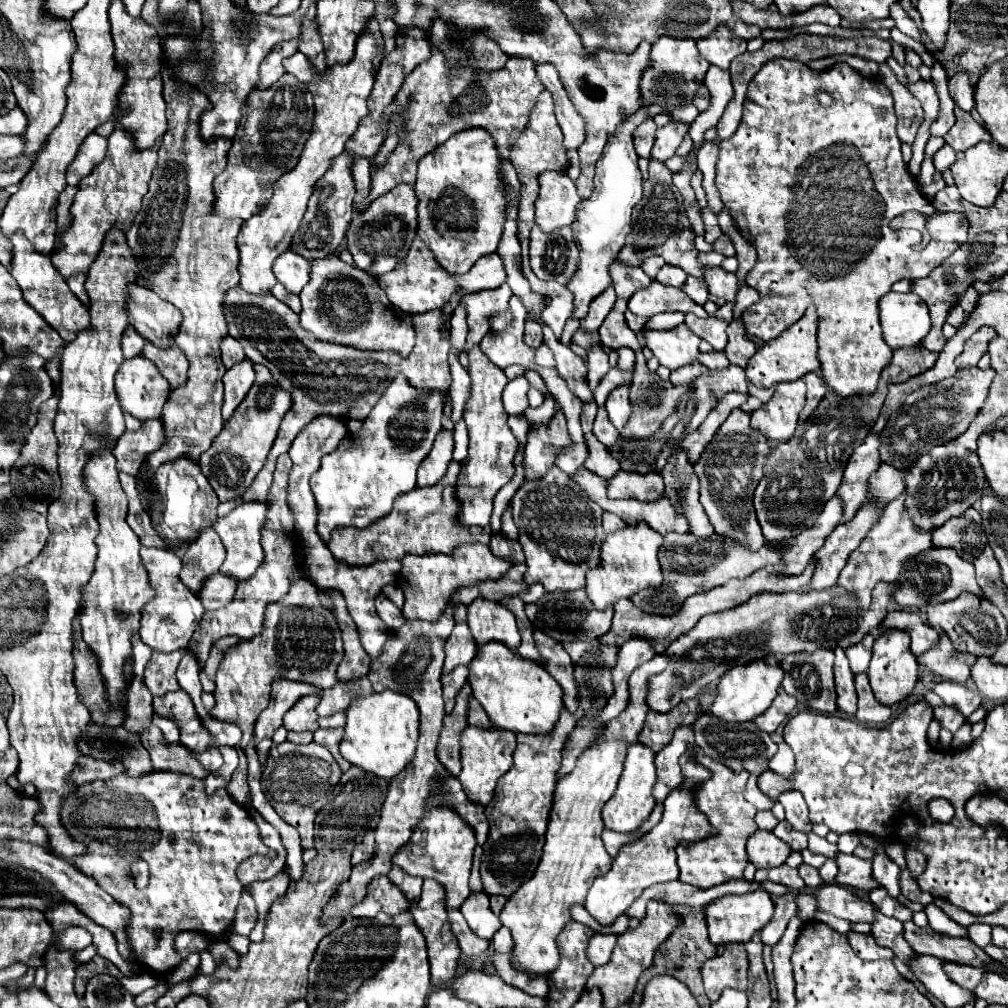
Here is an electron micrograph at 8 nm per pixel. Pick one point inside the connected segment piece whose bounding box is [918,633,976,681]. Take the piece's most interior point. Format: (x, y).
(942, 659)

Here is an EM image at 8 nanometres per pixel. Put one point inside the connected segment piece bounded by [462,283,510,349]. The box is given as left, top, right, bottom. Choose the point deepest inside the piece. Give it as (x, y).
(481, 305)

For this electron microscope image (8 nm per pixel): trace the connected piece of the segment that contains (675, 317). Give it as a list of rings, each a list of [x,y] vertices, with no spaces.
[[[658,313],[646,323],[646,327],[650,327],[650,329],[674,329],[680,323],[684,323],[684,313]]]

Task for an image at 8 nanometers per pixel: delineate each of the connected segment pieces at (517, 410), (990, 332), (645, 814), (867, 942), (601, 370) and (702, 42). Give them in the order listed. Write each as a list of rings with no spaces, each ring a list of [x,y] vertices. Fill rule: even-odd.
[[[524,377],[512,379],[504,389],[504,407],[508,415],[522,415],[528,409],[528,393],[530,383],[526,383]]]
[[[992,327],[978,329],[969,340],[966,341],[964,351],[955,359],[958,368],[977,366],[980,357],[988,351],[990,339],[994,339],[998,333]]]
[[[634,743],[628,749],[628,757],[624,761],[624,771],[618,781],[616,793],[606,801],[602,809],[602,819],[606,823],[606,829],[616,833],[634,833],[640,829],[640,825],[650,817],[656,799],[652,795],[652,789],[656,785],[656,765],[654,765],[654,751],[648,747],[642,747],[640,743]]]
[[[848,933],[848,943],[850,947],[854,949],[854,953],[860,957],[860,959],[866,959],[866,961],[874,961],[874,959],[892,959],[894,953],[886,947],[880,947],[872,935],[862,935],[862,933]]]
[[[598,341],[588,351],[588,385],[590,389],[596,389],[596,383],[606,375],[608,371],[608,357],[602,353],[602,343]]]
[[[721,25],[718,31],[714,31],[714,35],[706,39],[698,39],[700,55],[708,63],[718,65],[720,69],[729,69],[733,59],[747,50],[747,46],[743,46],[741,40],[733,40],[733,37],[729,37],[725,34],[725,25]]]

